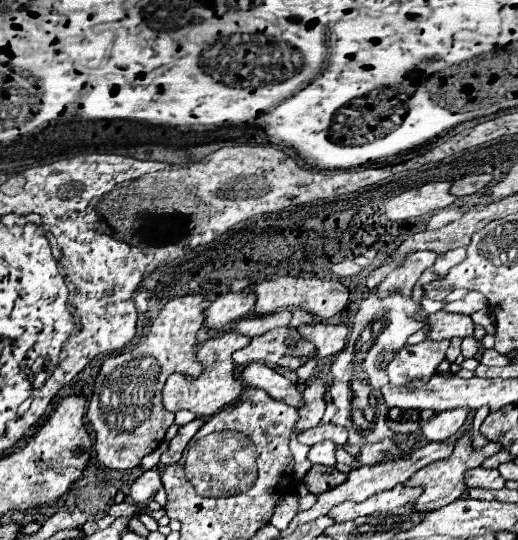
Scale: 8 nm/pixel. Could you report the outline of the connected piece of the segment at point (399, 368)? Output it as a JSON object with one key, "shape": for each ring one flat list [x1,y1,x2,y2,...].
{"shape":[[427,340,413,346,403,346,387,364,391,384,399,386,411,384,413,380,429,380,429,376,433,376,437,372,437,366,445,360,447,348,447,340]]}

